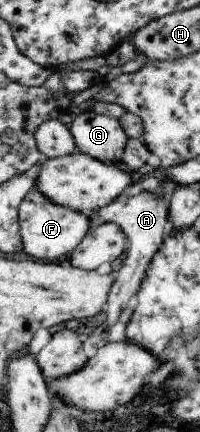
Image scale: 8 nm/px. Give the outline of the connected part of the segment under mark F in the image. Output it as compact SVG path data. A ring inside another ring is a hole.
M39 188L32 189L19 206L19 223L24 252L42 262L61 262L63 256L72 254L92 230L92 223L80 211L57 205Z

